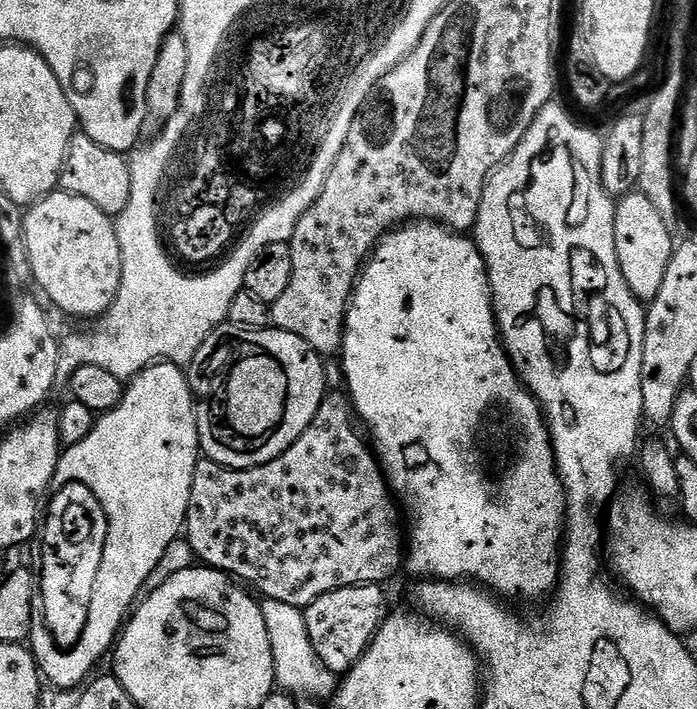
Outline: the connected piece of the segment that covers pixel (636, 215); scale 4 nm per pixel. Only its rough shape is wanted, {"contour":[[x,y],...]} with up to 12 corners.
{"contour":[[639,190],[615,205],[622,278],[640,301],[662,290],[673,229]]}

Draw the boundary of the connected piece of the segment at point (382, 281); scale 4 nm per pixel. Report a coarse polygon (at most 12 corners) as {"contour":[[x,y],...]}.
{"contour":[[383,236],[342,371],[406,568],[547,597],[564,483],[475,239]]}

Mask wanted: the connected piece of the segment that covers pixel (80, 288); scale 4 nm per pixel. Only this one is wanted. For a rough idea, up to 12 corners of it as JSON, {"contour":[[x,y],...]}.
{"contour":[[59,190],[23,213],[34,284],[103,317],[122,282],[113,217]]}

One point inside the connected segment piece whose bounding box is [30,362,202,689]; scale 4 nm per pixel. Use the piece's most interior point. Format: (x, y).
(139, 461)

